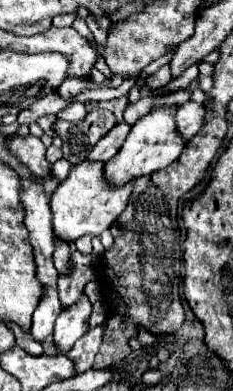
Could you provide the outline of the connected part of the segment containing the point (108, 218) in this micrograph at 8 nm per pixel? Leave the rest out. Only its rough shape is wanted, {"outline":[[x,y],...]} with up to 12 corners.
{"outline":[[80,162],[52,194],[64,242],[100,236],[124,212],[132,180],[104,162]]}

